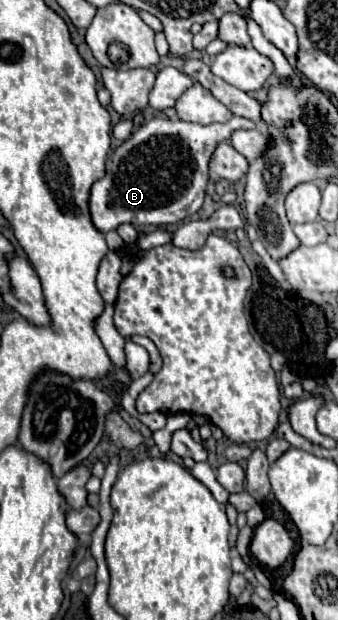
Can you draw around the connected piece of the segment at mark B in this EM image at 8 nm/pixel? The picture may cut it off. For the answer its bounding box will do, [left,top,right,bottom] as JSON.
[88,118,238,232]

